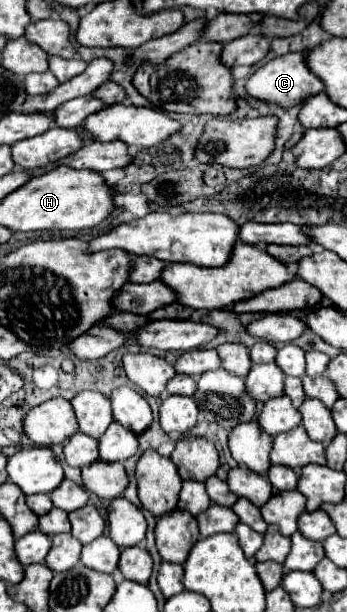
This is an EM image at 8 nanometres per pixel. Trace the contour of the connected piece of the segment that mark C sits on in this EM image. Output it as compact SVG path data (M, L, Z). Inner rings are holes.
M292 52L292 54L278 56L274 60L266 62L264 66L260 66L246 82L246 92L248 92L248 96L252 96L256 100L276 104L276 106L288 110L288 108L298 106L298 102L306 102L310 96L324 92L324 88L322 88L322 82L318 78L314 78L314 74L306 68L304 52Z

